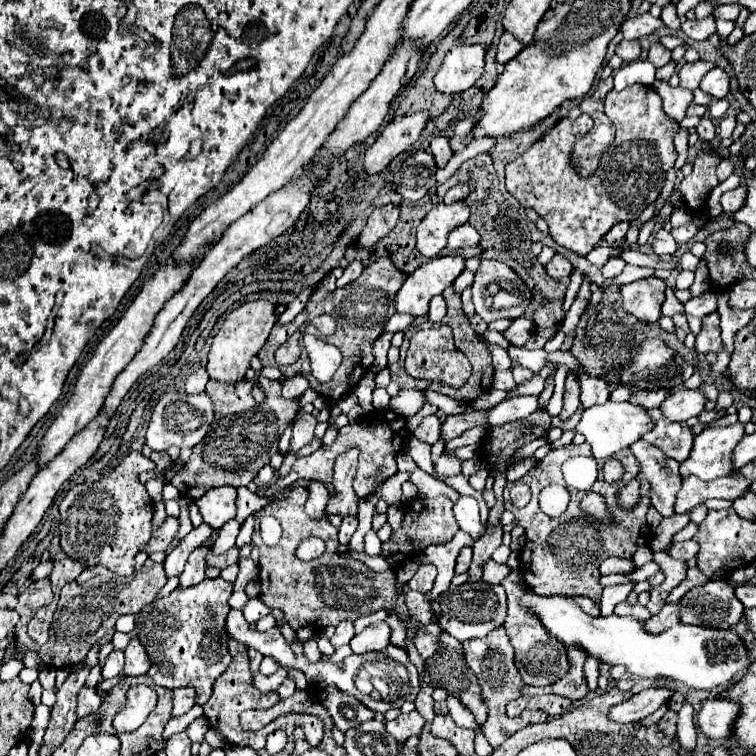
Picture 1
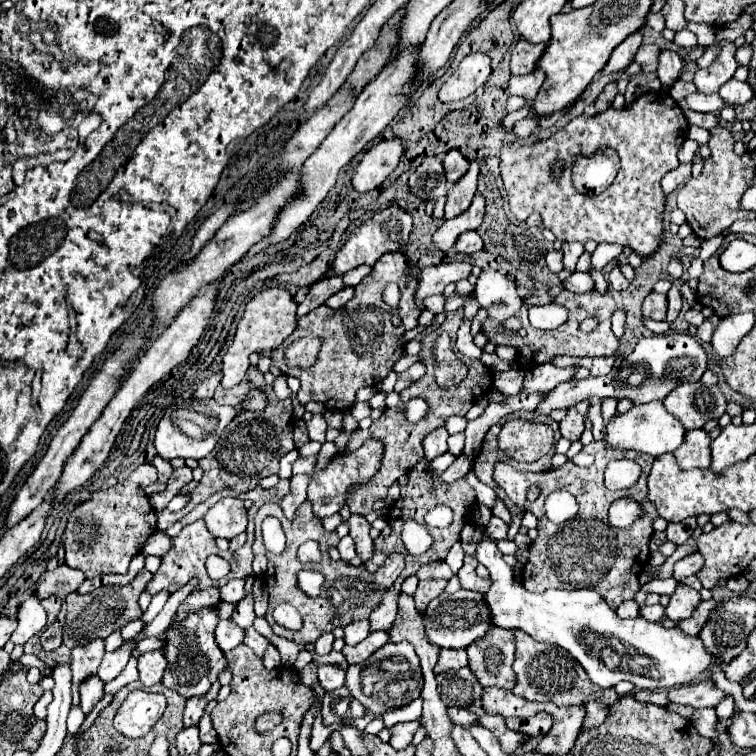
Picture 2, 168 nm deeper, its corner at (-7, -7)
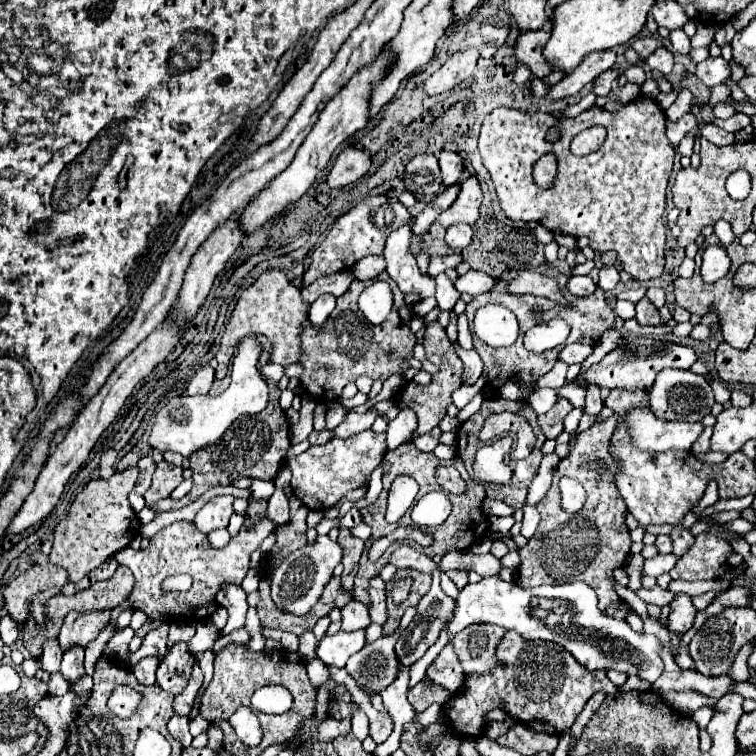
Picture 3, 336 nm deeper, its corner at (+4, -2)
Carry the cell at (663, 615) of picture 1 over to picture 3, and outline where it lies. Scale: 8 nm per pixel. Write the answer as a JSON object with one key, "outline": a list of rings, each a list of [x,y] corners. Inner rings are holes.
{"outline":[[[730,587],[728,591],[720,593],[704,611],[698,611],[696,613],[694,629],[702,627],[708,617],[718,615],[724,607],[748,607],[750,605],[750,595],[752,595],[752,589],[750,587]]]}

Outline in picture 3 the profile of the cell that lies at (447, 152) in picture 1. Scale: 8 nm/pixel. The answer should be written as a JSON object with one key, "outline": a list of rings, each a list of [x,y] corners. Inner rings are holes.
{"outline":[[[444,149],[444,151],[440,151],[438,159],[440,159],[440,169],[442,169],[442,183],[446,187],[454,185],[460,179],[462,171],[464,171],[462,157],[458,153],[454,153],[454,151],[446,151]]]}

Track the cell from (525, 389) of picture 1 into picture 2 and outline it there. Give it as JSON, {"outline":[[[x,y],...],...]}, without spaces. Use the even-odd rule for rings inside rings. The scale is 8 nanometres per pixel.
{"outline":[[[541,364],[525,374],[523,392],[549,392],[557,388],[561,382],[571,380],[573,376],[575,376],[575,366],[557,368],[553,364]]]}

